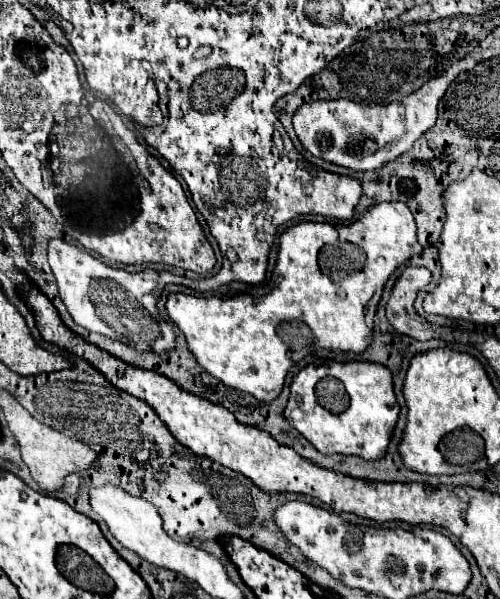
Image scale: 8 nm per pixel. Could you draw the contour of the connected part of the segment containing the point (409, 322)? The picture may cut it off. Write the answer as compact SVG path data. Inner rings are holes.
M408 266L396 280L388 304L386 304L386 318L388 322L406 336L428 340L430 338L430 322L426 322L414 310L414 296L420 288L430 284L432 272L424 266Z

